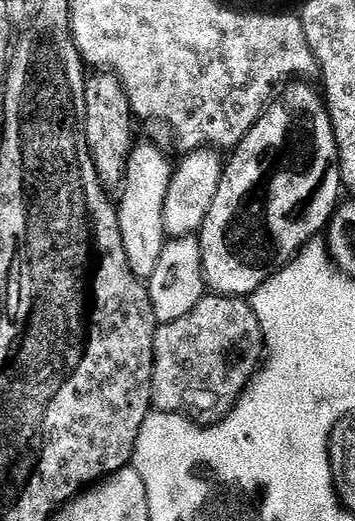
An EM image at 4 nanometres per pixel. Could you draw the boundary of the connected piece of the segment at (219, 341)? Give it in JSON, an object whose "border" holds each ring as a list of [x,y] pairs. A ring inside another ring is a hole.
{"border":[[[204,295],[197,306],[185,318],[168,324],[159,324],[155,329],[155,365],[151,379],[151,403],[160,412],[190,414],[192,417],[211,416],[223,420],[233,410],[239,395],[246,390],[255,373],[260,371],[265,356],[263,331],[257,314],[246,299],[237,296]]]}

